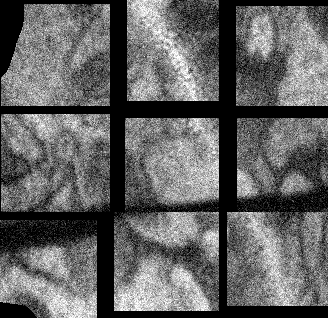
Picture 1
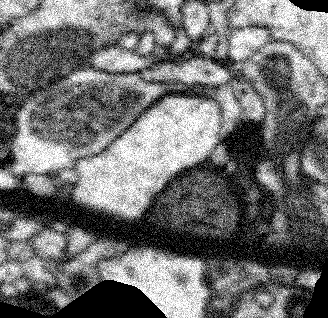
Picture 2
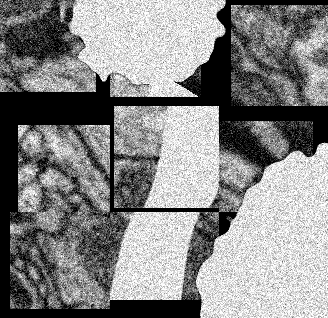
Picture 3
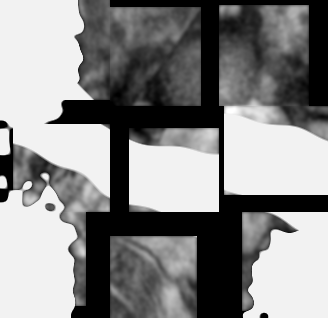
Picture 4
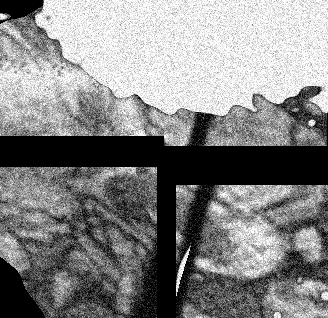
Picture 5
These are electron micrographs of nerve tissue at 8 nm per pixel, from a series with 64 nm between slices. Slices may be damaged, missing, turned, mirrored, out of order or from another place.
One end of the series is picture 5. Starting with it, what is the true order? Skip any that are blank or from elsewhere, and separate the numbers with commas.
5, 1, 4, 2, 3

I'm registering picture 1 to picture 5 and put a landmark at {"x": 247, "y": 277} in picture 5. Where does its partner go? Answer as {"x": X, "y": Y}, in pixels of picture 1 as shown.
{"x": 138, "y": 230}

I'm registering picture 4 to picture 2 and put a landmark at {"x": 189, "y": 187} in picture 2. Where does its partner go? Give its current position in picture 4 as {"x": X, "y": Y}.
{"x": 179, "y": 95}

